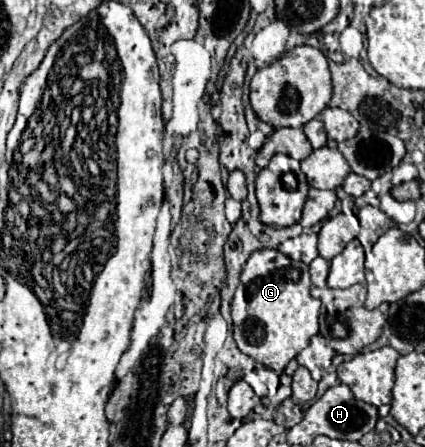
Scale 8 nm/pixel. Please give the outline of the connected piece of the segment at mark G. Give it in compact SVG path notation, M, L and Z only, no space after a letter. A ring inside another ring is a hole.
M273 248L253 252L241 272L241 282L231 302L233 338L239 350L277 374L283 374L287 362L319 332L321 302L311 298L309 292L311 280L307 264L295 262Z

